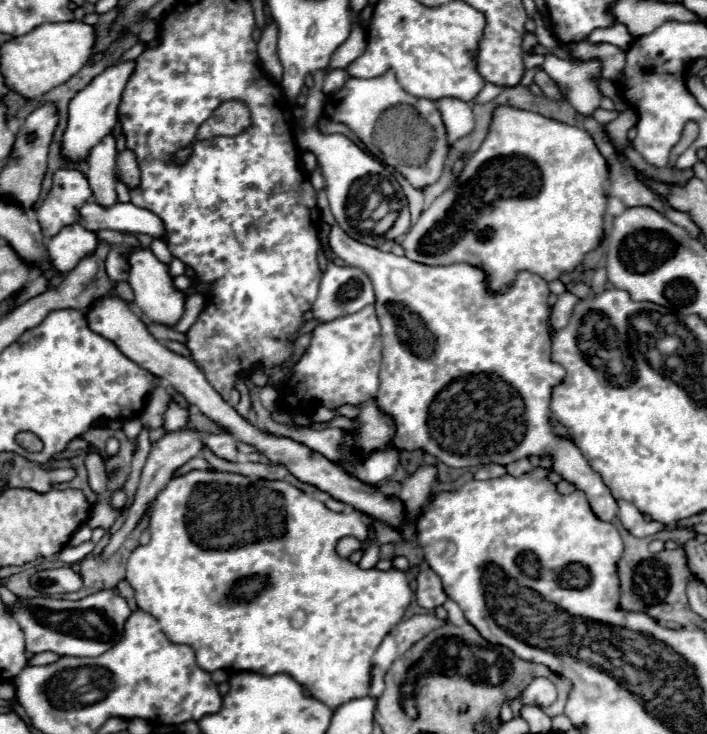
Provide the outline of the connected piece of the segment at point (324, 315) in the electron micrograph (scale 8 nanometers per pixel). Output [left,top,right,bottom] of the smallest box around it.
[312,266,374,322]

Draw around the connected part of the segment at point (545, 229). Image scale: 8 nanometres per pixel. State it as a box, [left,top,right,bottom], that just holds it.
[402,106,608,294]

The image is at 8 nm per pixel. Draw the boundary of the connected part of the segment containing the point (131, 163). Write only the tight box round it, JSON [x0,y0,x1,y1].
[116,150,140,188]

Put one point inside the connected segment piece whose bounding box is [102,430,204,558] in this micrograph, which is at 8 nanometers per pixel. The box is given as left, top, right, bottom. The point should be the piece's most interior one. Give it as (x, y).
(174, 449)

